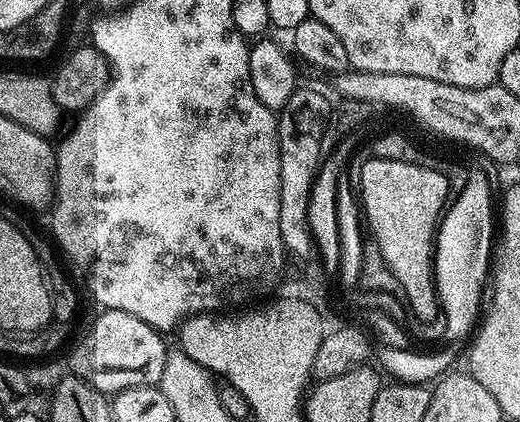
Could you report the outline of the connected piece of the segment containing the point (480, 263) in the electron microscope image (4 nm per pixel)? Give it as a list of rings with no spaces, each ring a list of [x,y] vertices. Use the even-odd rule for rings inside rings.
[[[471,170],[466,176],[464,189],[453,196],[436,232],[434,281],[444,319],[446,315],[446,335],[450,338],[447,340],[462,339],[475,330],[476,320],[479,318],[478,306],[481,303],[483,306],[484,303],[482,282],[485,279],[487,282],[488,272],[492,267],[492,240],[496,235],[495,215],[496,207],[495,204],[494,207],[490,204],[490,183],[486,180],[485,173]]]

